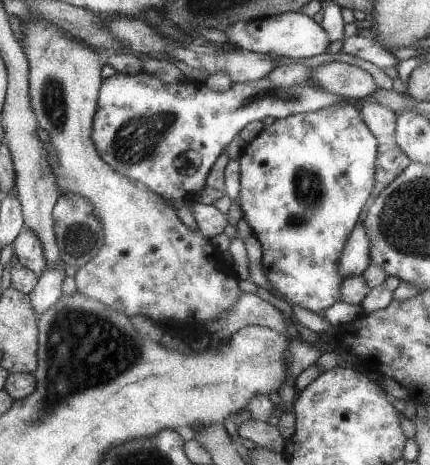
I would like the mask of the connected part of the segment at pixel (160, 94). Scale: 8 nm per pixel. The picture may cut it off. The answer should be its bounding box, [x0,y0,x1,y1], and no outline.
[93,71,346,202]

